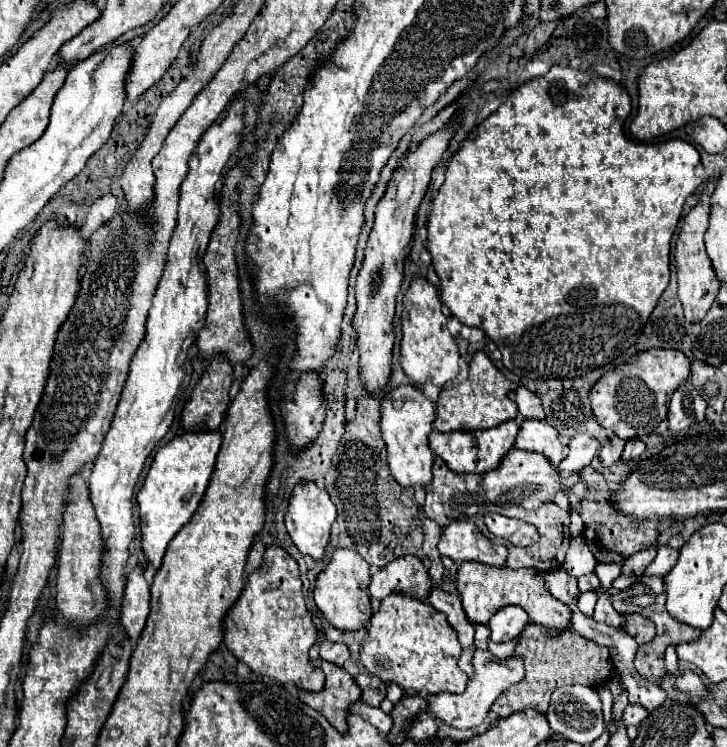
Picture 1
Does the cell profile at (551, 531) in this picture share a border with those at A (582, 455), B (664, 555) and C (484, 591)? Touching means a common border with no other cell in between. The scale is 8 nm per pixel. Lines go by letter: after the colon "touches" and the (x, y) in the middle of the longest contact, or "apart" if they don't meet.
A: apart
B: apart
C: touches (537, 569)

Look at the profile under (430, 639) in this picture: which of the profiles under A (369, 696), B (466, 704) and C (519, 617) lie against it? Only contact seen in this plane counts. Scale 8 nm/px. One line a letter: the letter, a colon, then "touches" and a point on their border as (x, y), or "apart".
A: touches (379, 677)
B: touches (450, 692)
C: apart

